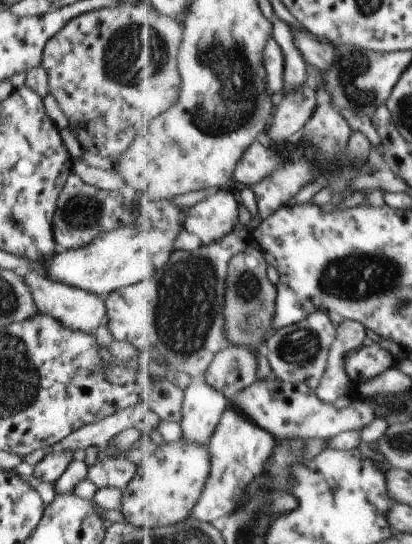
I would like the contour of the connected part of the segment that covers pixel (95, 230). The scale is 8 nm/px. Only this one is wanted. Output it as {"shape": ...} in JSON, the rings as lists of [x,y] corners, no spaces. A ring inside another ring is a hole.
{"shape":[[[71,172],[57,200],[53,218],[53,237],[58,251],[89,245],[102,232],[122,228],[136,218],[135,201],[124,191],[97,189]]]}

